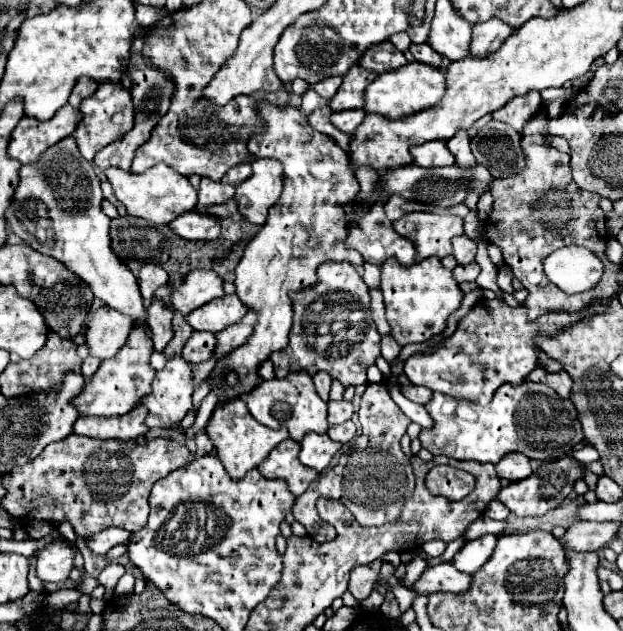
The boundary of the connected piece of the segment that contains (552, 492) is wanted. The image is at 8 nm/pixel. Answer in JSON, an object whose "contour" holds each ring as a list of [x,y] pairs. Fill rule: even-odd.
{"contour":[[[565,455],[565,457],[557,459],[555,463],[543,463],[543,465],[539,467],[539,471],[535,471],[531,477],[503,487],[501,493],[499,493],[499,501],[503,501],[503,503],[511,509],[511,513],[515,513],[515,515],[519,515],[519,517],[545,515],[549,509],[555,509],[555,507],[559,507],[559,505],[563,503],[563,499],[571,493],[575,481],[579,481],[579,479],[585,477],[585,471],[593,471],[593,473],[597,473],[597,475],[603,473],[599,461],[589,463],[589,465],[583,465],[583,463],[579,463],[573,455],[571,455],[571,457]]]}

